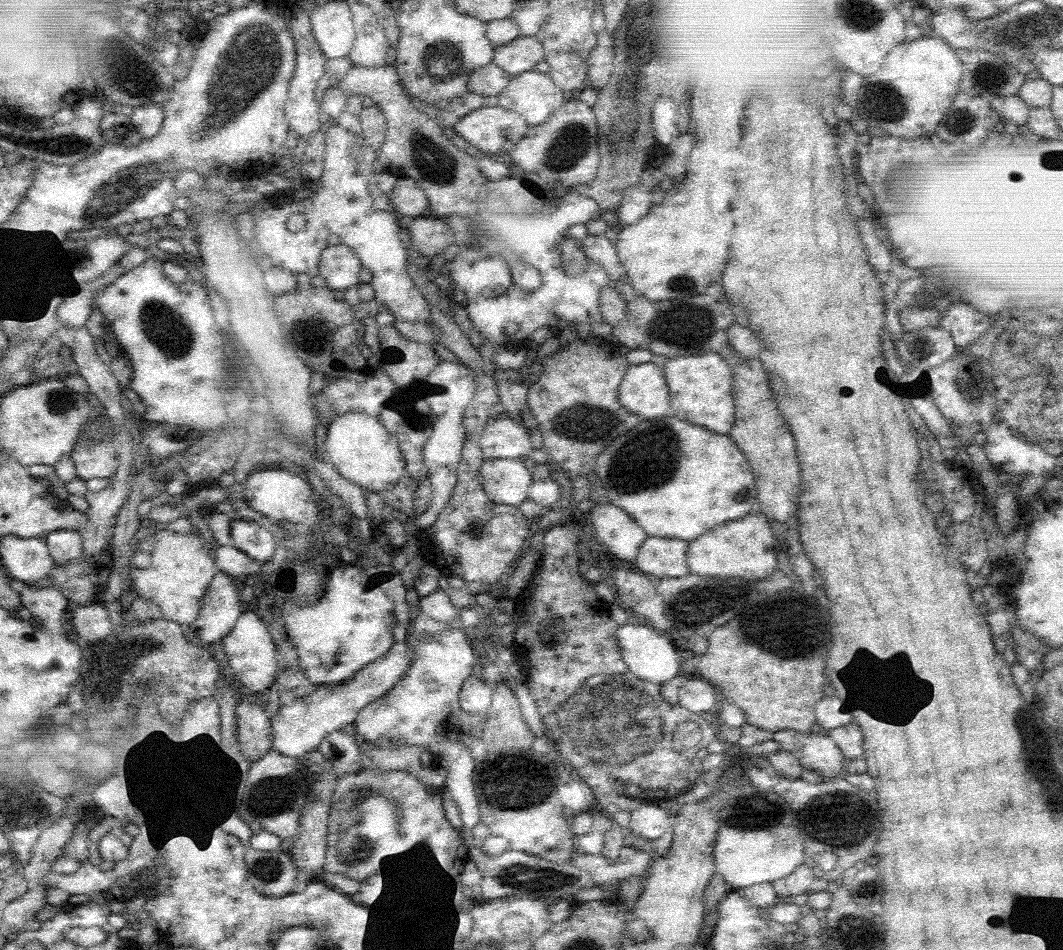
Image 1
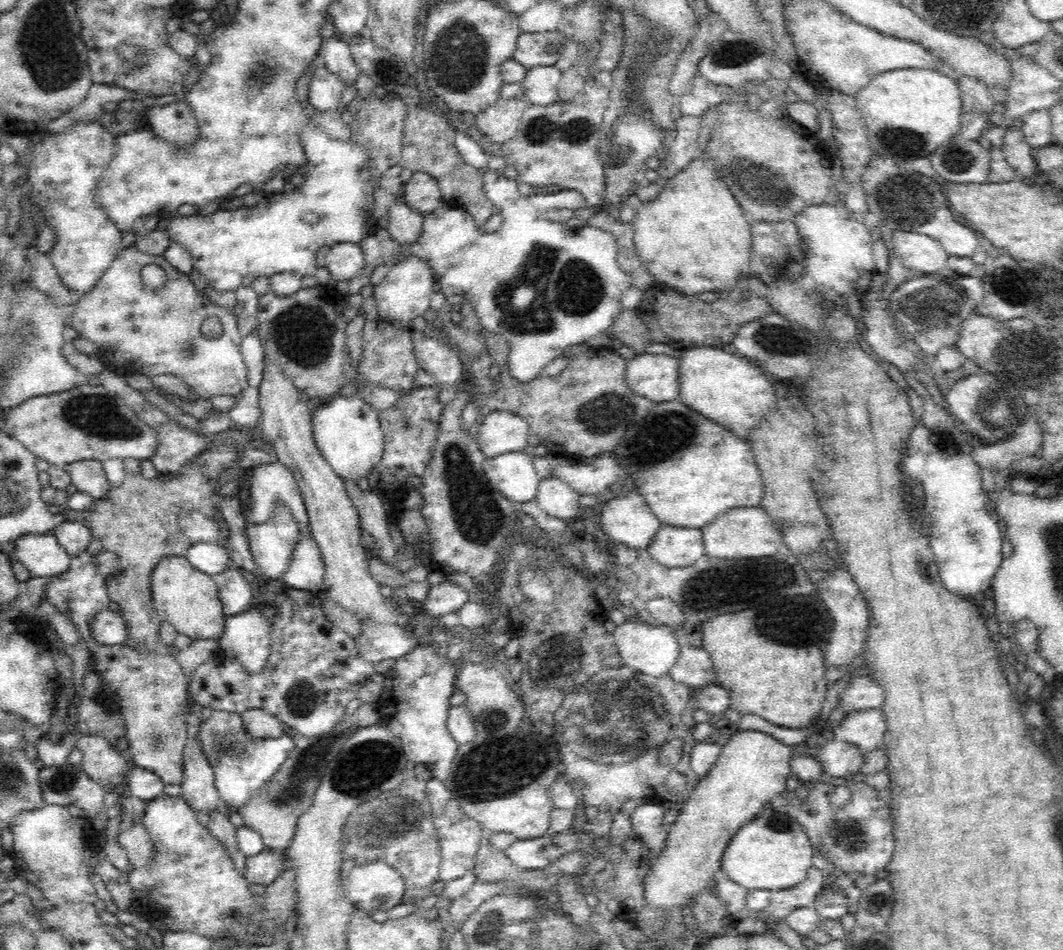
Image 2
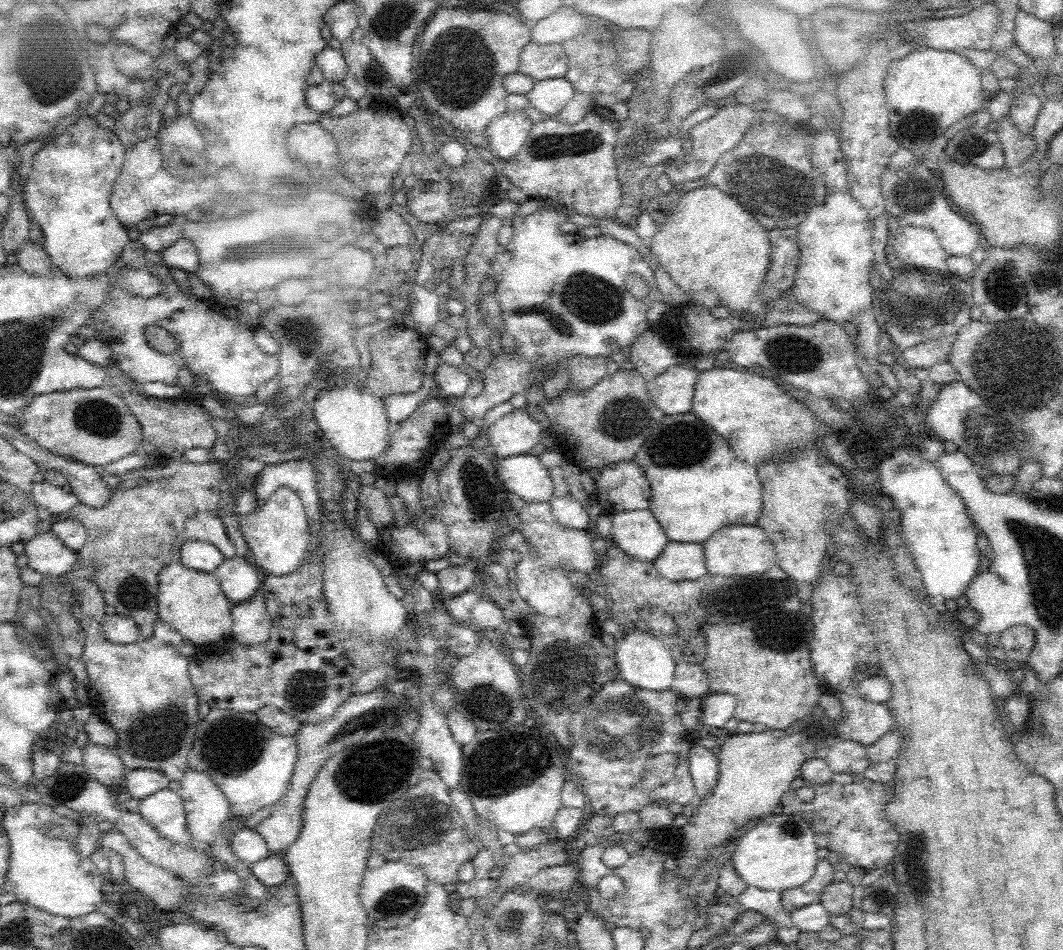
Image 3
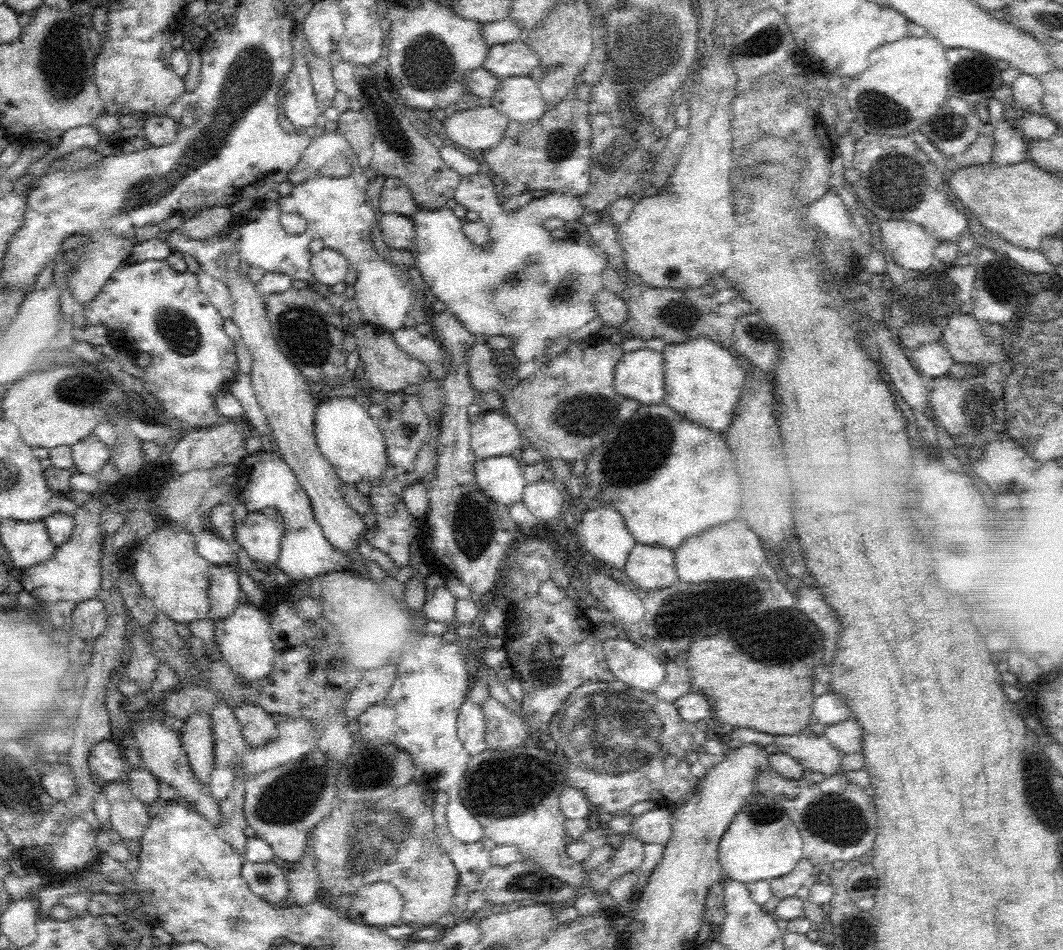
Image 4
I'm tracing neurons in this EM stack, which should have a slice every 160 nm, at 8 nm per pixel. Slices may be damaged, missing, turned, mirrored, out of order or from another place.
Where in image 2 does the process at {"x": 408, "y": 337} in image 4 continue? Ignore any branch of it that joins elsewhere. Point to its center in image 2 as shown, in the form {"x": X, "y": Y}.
{"x": 444, "y": 364}

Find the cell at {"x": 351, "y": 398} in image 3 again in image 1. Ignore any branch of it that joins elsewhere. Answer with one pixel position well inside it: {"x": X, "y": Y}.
{"x": 357, "y": 445}

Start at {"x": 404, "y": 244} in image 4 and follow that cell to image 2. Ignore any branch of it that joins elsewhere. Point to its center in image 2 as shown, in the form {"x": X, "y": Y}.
{"x": 406, "y": 225}

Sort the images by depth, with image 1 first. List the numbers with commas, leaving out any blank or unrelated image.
1, 4, 2, 3

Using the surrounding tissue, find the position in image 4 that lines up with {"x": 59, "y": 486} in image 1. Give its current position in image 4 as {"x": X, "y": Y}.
{"x": 57, "y": 470}

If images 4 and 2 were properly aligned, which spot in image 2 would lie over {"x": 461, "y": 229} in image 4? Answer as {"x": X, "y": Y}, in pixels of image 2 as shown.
{"x": 477, "y": 222}

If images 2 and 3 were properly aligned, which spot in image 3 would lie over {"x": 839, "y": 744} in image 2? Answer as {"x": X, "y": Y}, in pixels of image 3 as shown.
{"x": 834, "y": 744}

